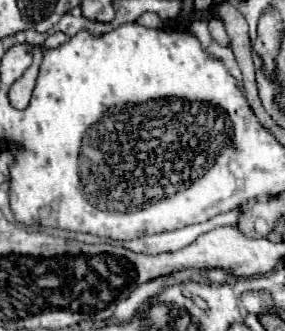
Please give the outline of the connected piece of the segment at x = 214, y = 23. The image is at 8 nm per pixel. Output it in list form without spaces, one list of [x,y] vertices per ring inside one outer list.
[[[217,18],[209,20],[209,30],[211,30],[211,36],[213,36],[213,40],[215,40],[217,44],[229,46],[229,36],[227,36],[227,32],[225,32],[221,20],[217,20]]]

